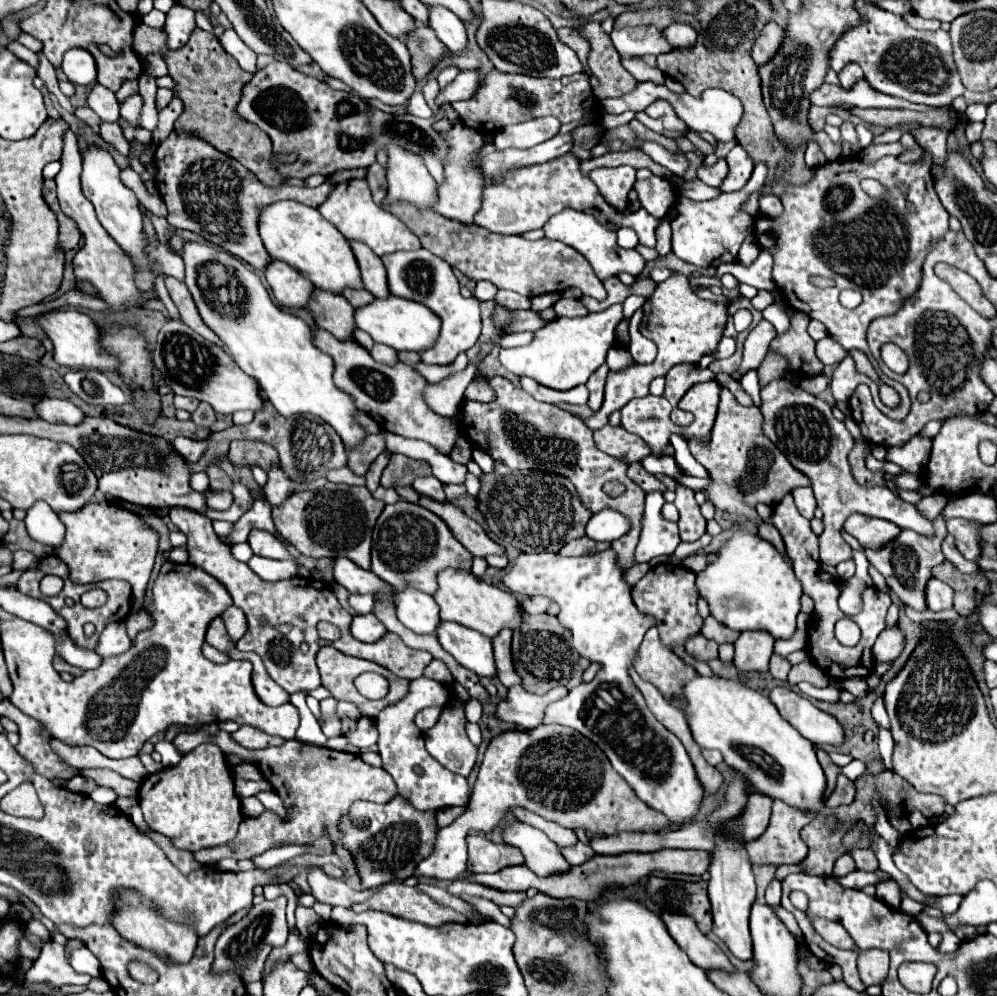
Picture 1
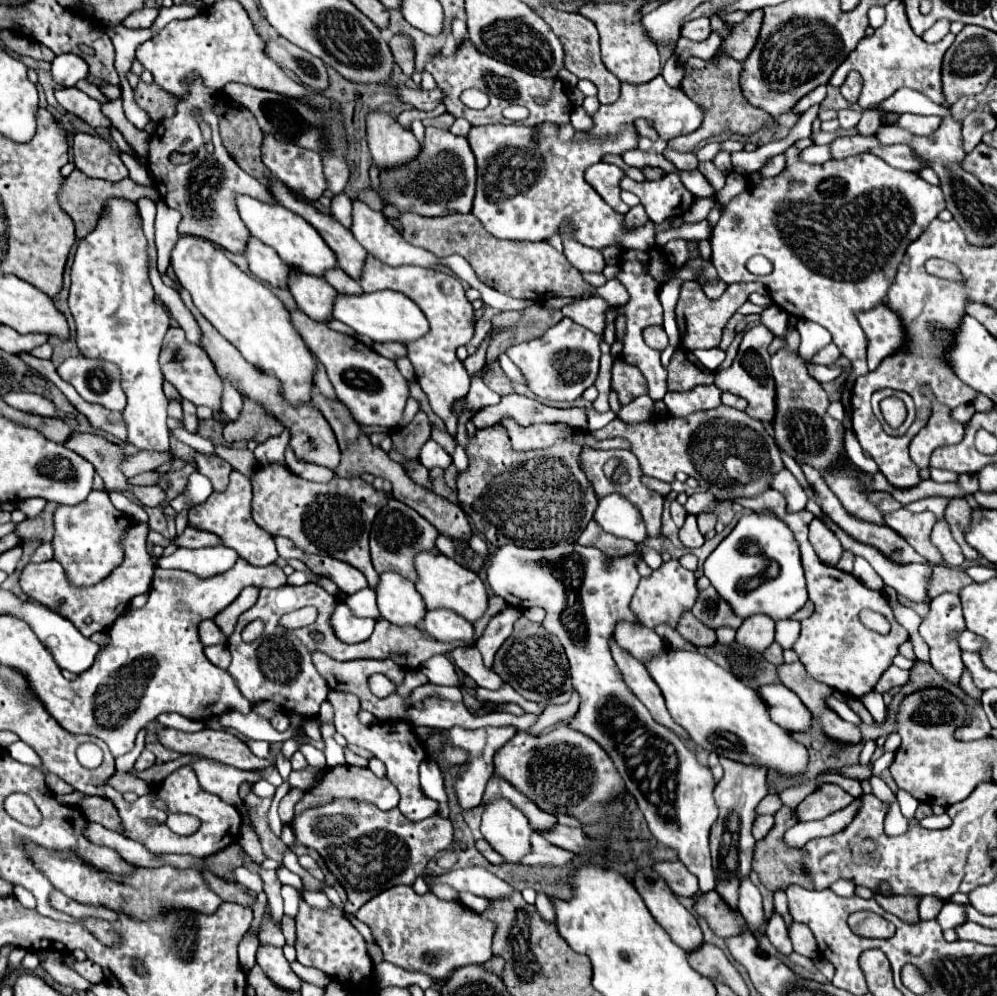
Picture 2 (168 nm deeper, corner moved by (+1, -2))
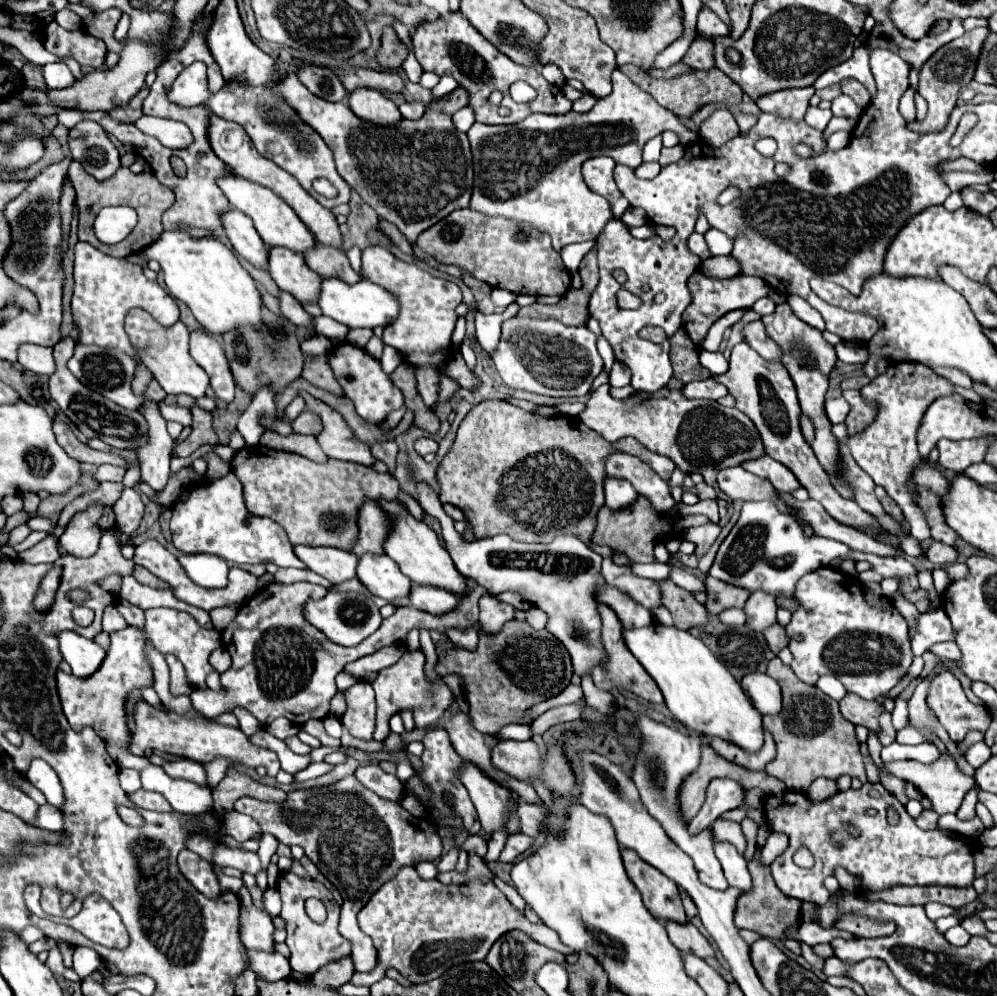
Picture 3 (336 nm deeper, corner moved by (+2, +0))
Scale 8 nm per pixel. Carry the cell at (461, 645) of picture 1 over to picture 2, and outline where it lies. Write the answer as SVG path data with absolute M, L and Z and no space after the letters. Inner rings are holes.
M427 610L423 618L425 630L441 640L441 642L451 642L451 640L465 640L469 642L473 638L473 626L465 622L459 614L453 614L453 610Z

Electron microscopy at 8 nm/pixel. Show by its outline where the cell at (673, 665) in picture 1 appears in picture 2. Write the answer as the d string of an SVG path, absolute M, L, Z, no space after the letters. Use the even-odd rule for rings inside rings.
M617 622L615 640L621 648L631 652L641 662L649 660L655 652L663 648L663 640L655 634L655 630L631 622Z

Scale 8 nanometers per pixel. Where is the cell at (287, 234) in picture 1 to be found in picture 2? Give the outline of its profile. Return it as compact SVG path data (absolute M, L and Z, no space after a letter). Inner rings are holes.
M243 194L239 198L235 198L235 204L237 204L241 220L245 222L249 232L255 238L259 238L263 244L271 246L287 266L299 268L313 276L323 276L325 270L337 266L337 258L335 258L333 250L325 244L325 240L319 236L319 232L307 220L297 216L295 212L291 212L279 204L261 202L261 200L243 196Z

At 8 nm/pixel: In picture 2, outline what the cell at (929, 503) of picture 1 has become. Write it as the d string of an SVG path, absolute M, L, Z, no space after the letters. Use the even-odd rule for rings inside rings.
M899 508L893 514L883 514L885 524L889 524L901 538L905 538L929 564L941 564L943 558L939 550L931 544L929 534L933 524L937 522L933 512L921 512L913 514L907 508Z

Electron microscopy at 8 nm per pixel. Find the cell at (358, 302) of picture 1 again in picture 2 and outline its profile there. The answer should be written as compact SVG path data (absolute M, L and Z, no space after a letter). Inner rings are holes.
M341 268L327 270L327 272L323 274L323 278L325 278L339 294L363 294L359 282L353 280L353 278L349 278Z

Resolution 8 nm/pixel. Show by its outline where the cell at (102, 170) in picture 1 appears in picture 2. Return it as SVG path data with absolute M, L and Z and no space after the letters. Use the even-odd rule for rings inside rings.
M111 198L107 202L109 214L103 214L99 226L83 240L79 240L75 262L71 268L69 308L75 320L75 340L81 354L89 358L103 358L115 362L123 374L123 392L127 394L127 408L123 410L129 442L137 450L169 452L169 428L167 428L167 398L163 394L163 374L159 370L159 352L163 346L165 330L171 326L167 308L155 300L153 286L147 272L147 240L141 230L141 220L133 218L133 202Z

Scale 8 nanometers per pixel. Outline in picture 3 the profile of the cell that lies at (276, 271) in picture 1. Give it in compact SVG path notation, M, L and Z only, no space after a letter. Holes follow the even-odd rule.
M234 208L224 212L222 220L224 220L226 236L232 242L234 250L242 258L246 258L252 266L260 270L268 270L268 246L258 236L252 220L248 220L248 216L244 216L240 210Z

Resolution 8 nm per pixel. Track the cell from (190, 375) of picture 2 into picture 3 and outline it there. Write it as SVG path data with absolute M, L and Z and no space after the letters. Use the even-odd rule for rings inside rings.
M140 308L128 312L126 316L126 332L134 344L140 348L140 358L150 368L158 384L166 390L166 394L188 394L192 398L206 396L206 388L210 386L208 374L194 362L188 352L188 328L182 322L176 322L170 328L162 328L152 320L152 316Z

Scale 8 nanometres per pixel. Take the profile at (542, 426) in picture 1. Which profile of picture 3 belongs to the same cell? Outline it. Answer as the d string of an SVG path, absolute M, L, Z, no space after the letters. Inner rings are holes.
M614 450L604 460L604 472L606 478L628 480L640 496L648 498L648 502L658 514L666 514L676 504L668 492L668 484L660 480L660 476L656 476L650 466L646 466L644 462L640 462L640 458L632 454Z

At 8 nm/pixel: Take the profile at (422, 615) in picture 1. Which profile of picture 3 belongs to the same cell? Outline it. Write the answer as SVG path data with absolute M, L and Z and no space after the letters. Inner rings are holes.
M362 556L358 562L358 578L374 596L390 604L408 598L412 590L412 582L388 556Z

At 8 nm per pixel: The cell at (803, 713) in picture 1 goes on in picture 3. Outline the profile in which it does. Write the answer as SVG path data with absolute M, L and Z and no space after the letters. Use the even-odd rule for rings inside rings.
M768 674L744 676L740 684L760 714L778 714L782 710L780 686Z

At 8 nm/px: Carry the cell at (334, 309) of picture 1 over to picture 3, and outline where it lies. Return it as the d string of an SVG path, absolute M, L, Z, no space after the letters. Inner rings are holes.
M270 248L270 268L274 282L284 290L290 292L300 304L316 302L320 296L322 278L312 272L304 256L296 252L288 252L286 248Z

